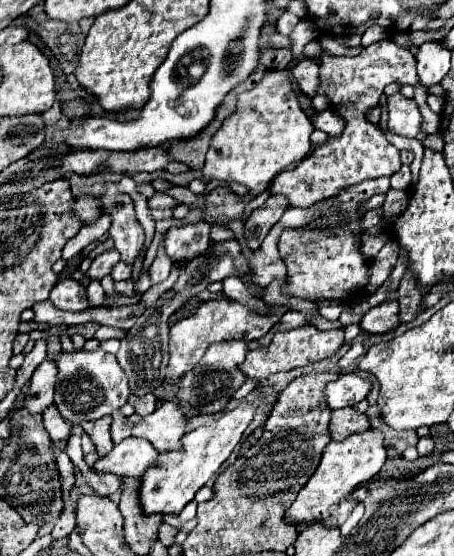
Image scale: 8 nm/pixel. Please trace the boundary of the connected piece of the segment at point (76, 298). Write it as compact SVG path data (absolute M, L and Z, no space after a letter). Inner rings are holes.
M63 279L59 281L49 295L49 301L63 311L85 311L91 307L91 301L87 297L87 289L75 281L75 279Z

